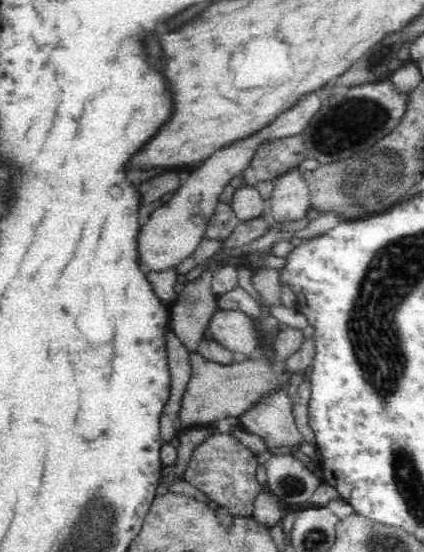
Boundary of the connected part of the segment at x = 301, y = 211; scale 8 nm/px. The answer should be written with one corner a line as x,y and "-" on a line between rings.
298,167
274,180
274,191
268,201
276,224
298,221
307,215
312,209
309,188

